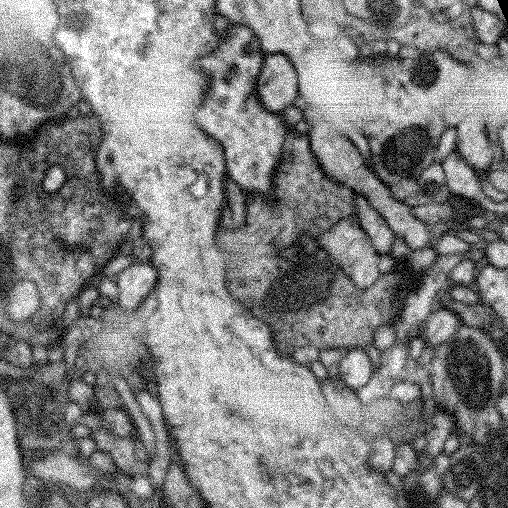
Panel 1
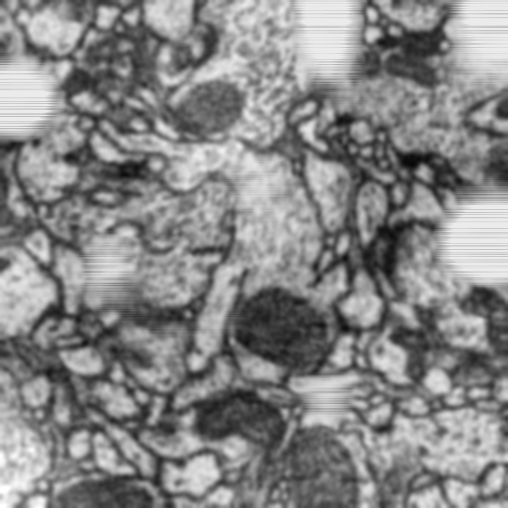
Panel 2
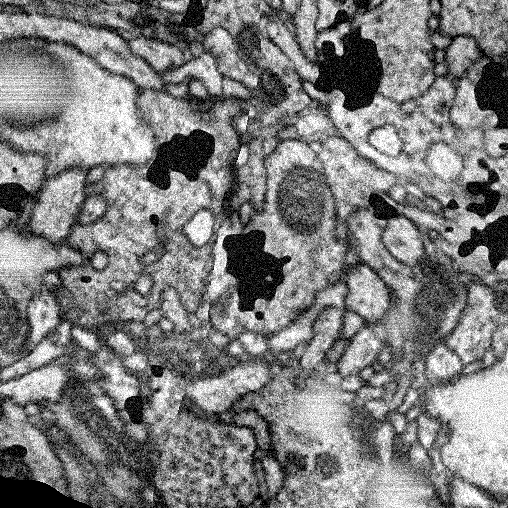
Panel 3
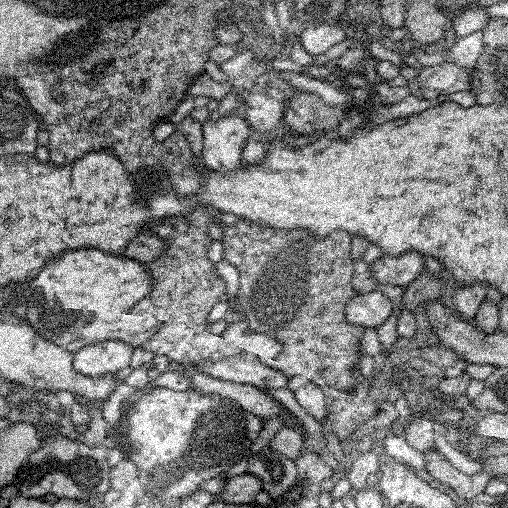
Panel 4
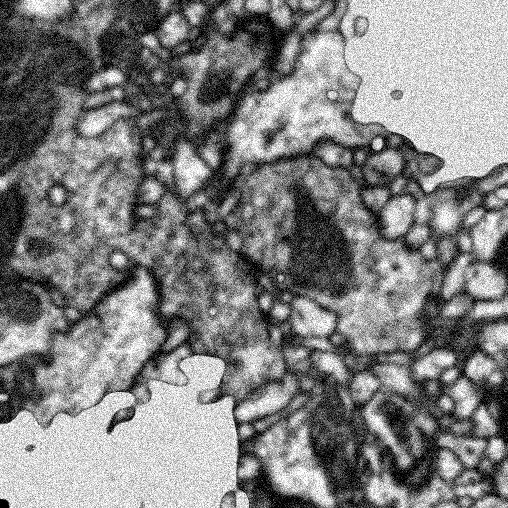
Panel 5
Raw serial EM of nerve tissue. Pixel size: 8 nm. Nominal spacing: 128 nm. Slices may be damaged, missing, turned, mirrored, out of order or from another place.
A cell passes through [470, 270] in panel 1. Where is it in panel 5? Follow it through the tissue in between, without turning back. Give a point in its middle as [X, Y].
[430, 367]

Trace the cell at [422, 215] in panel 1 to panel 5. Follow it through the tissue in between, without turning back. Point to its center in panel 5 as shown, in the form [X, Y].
[367, 384]

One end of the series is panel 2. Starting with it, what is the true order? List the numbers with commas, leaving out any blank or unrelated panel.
2, 3, 5, 4, 1

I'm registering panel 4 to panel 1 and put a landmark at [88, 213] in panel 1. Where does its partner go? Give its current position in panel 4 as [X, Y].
[127, 106]

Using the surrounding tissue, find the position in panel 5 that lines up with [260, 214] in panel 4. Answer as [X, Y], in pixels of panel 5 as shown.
[252, 185]

